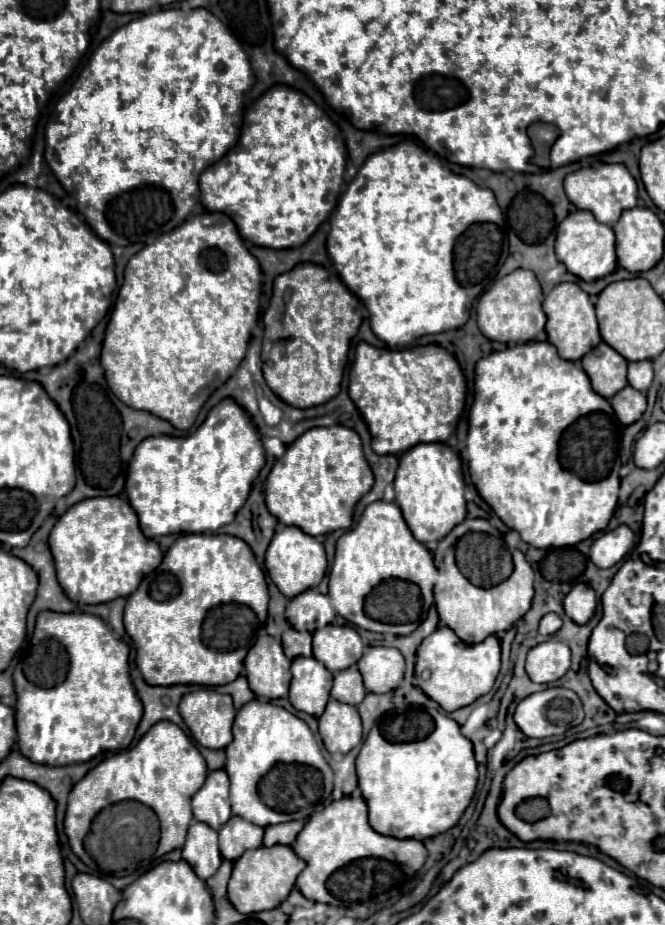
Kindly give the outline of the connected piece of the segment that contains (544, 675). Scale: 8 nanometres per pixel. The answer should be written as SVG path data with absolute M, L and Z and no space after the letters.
M547 640L537 644L527 654L527 674L537 684L559 680L571 666L569 646L561 640Z

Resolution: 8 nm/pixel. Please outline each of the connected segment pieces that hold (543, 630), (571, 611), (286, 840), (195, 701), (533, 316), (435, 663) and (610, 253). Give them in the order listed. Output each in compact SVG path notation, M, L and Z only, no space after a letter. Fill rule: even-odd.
M545 614L543 618L541 618L541 622L539 622L539 634L543 634L543 636L553 636L553 634L557 634L557 630L561 628L561 618L557 616L557 614Z
M585 582L575 584L571 588L571 592L565 596L563 608L565 608L565 614L573 622L587 624L591 620L591 616L595 614L595 608L597 608L597 598L595 598L593 588Z
M285 822L285 826L267 826L264 832L263 846L271 847L275 844L291 846L301 832L301 822Z
M207 688L189 692L181 700L181 716L183 716L191 736L205 748L213 748L213 750L225 748L233 740L231 724L235 718L235 708L227 694L217 694L215 690L207 690Z
M515 270L497 280L477 300L477 324L483 336L505 344L531 342L545 326L545 314L541 310L543 292L531 270Z
M439 626L431 636L427 636L421 642L417 650L415 678L417 678L417 686L431 700L435 700L443 710L453 712L463 706L469 706L479 696L487 694L495 684L499 666L501 666L501 648L497 636L489 636L481 644L469 646L461 642L453 630L449 630L447 626ZM423 670L431 670L431 676L427 680L421 678Z
M575 210L571 212L559 226L557 226L557 238L555 238L555 254L557 260L567 266L571 274L581 278L583 282L593 282L597 278L603 278L611 274L617 268L615 258L615 238L613 228L607 224L601 224L589 214L587 210Z

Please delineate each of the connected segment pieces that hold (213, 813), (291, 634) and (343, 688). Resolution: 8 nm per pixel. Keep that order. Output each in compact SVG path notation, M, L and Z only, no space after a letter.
M225 770L209 772L205 784L193 796L191 806L195 820L205 822L213 830L219 830L231 818L227 772Z
M289 628L287 632L283 632L283 650L285 650L285 656L289 660L293 660L297 656L311 656L312 638L313 632L297 632L297 630Z
M355 666L335 674L330 697L345 704L353 704L353 706L357 706L365 698L365 686Z

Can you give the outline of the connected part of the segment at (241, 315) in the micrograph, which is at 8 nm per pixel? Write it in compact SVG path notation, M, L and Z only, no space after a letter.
M217 212L187 218L177 230L161 234L125 266L125 282L117 294L105 330L101 368L111 392L129 408L145 410L167 420L177 430L189 430L207 402L237 370L247 352L251 330L257 324L261 268L245 248L235 222Z

